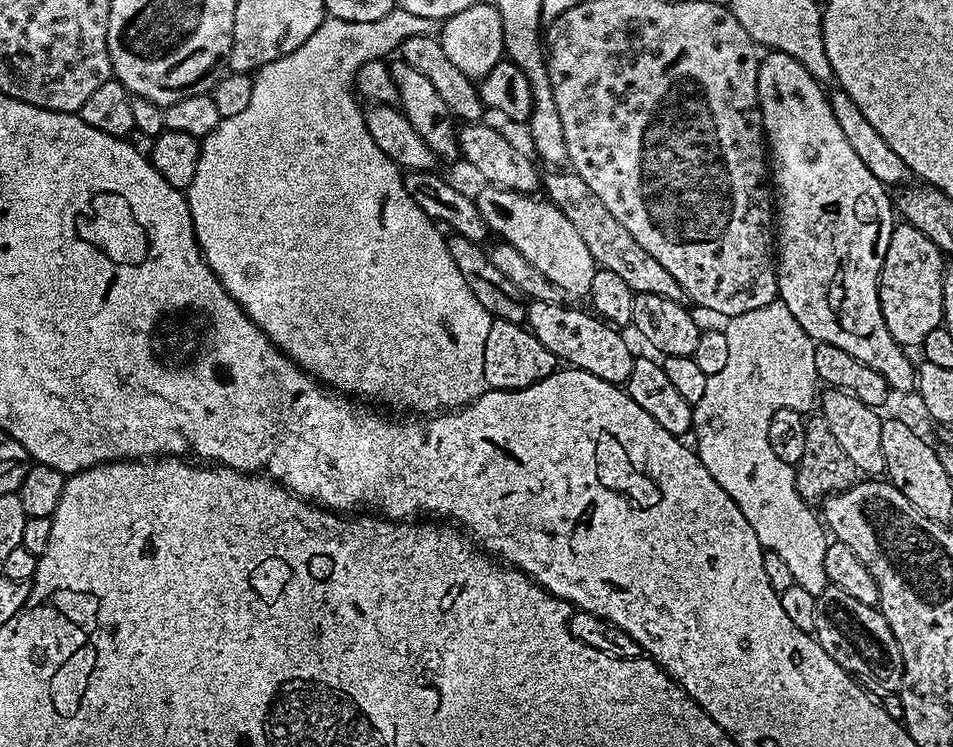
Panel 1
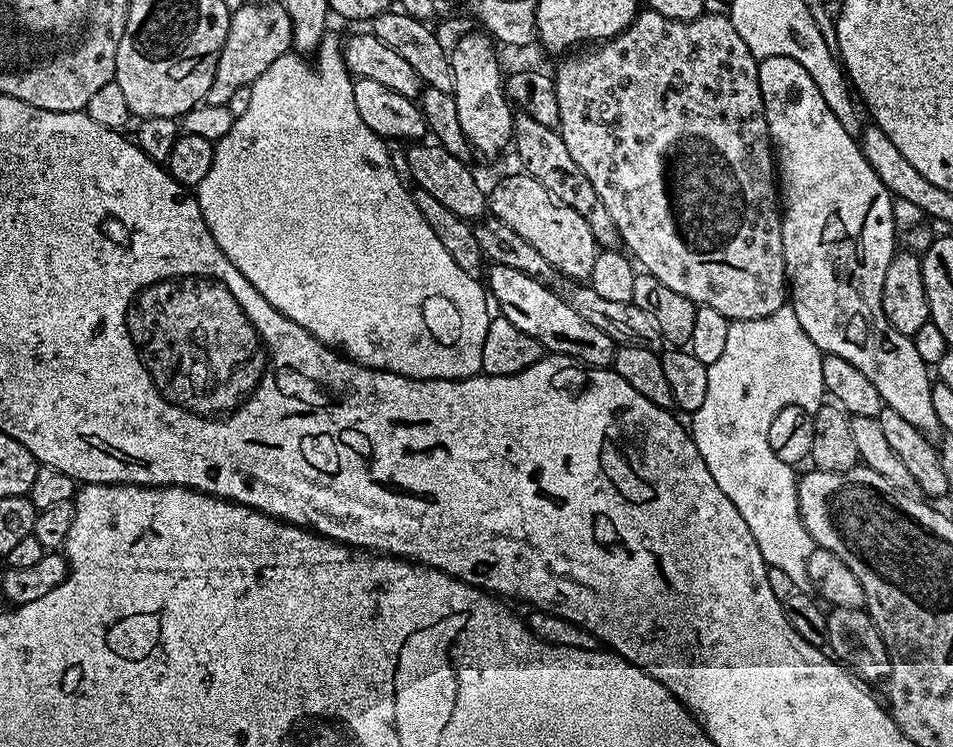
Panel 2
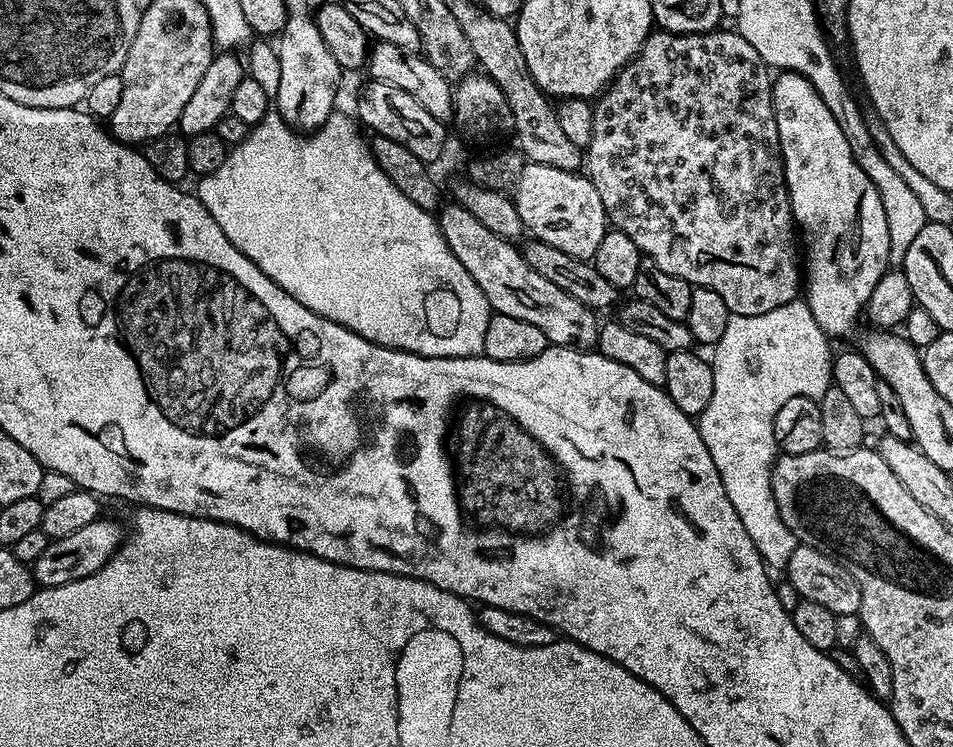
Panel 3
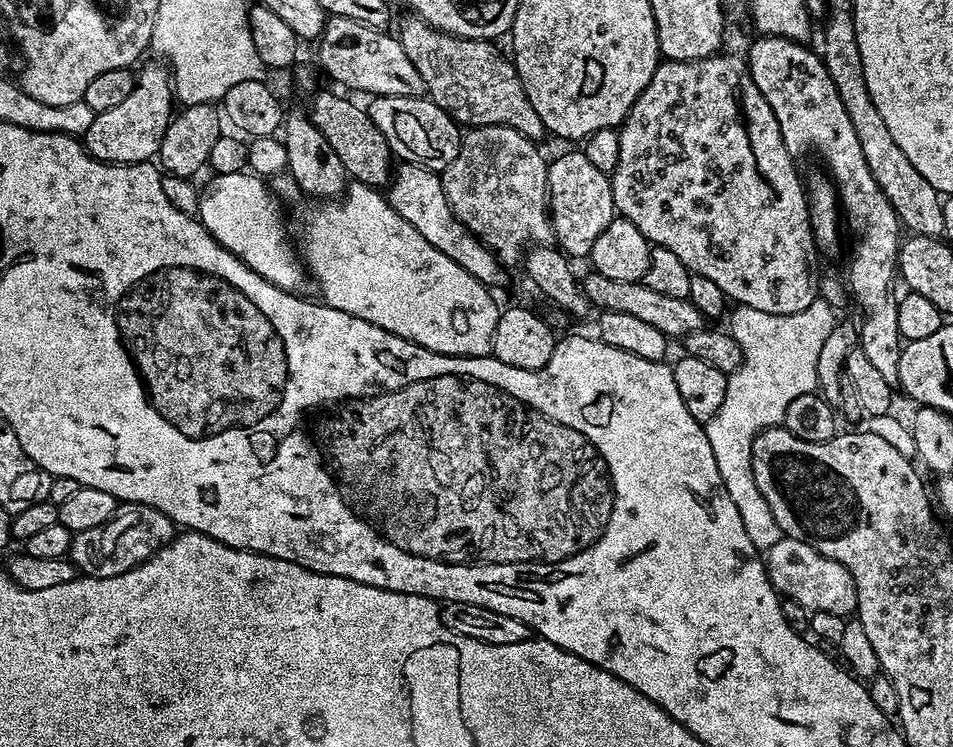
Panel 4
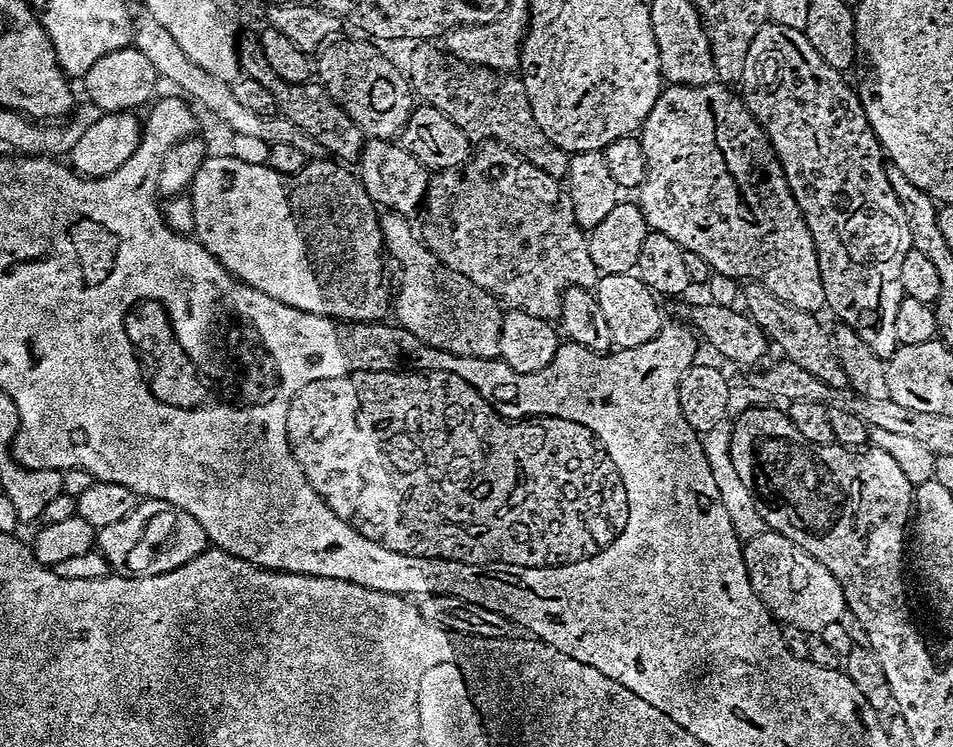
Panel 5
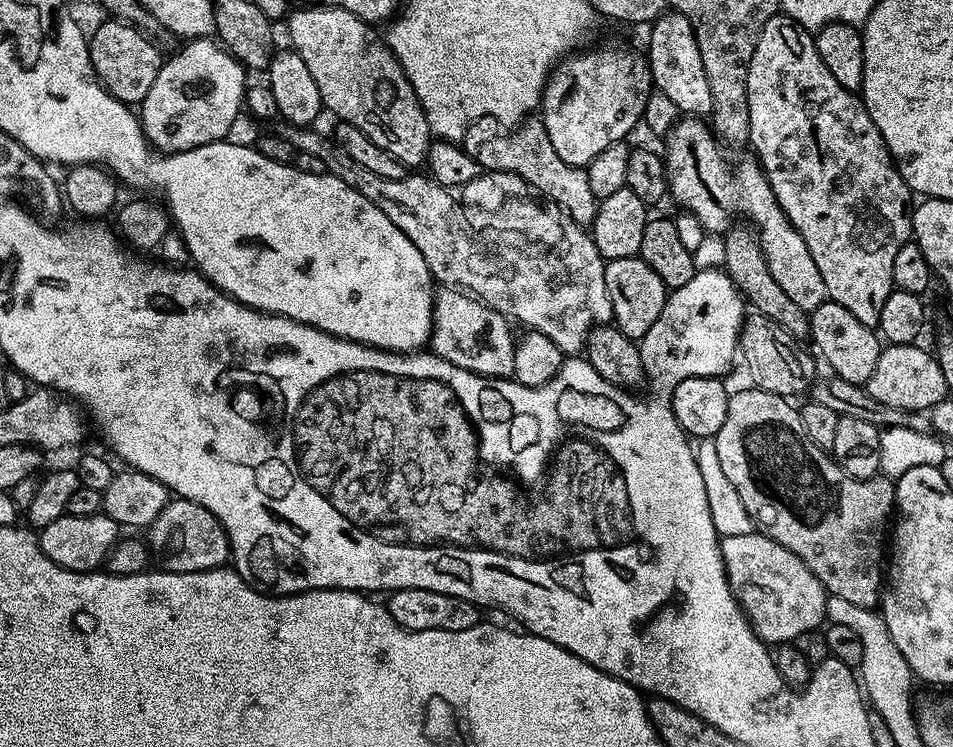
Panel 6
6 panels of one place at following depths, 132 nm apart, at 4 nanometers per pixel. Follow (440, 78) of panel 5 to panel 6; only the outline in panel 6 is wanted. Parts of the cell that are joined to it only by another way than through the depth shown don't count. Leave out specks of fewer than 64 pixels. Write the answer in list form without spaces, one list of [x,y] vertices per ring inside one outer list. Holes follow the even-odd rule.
[[[525,119],[511,131],[514,133],[504,135],[495,134],[490,127],[482,125],[469,127],[465,131],[462,147],[483,171],[513,172],[522,177],[531,189],[540,190],[545,199],[559,205],[581,227],[586,228],[592,224],[599,205],[590,188],[587,169],[575,168],[559,158],[541,119]]]

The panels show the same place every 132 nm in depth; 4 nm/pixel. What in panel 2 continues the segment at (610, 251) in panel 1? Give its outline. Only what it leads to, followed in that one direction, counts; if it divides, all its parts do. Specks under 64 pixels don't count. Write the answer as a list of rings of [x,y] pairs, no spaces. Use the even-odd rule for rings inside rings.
[[[517,115],[514,120],[514,152],[522,158],[523,171],[527,175],[546,186],[546,190],[555,200],[578,210],[578,214],[586,218],[586,224],[590,226],[590,232],[594,234],[601,249],[612,250],[621,243],[620,233],[614,226],[614,218],[610,218],[602,198],[598,198],[598,190],[590,186],[590,178],[582,174],[582,166],[578,166],[574,158],[570,158],[570,150],[566,150],[566,142],[562,142],[557,129],[542,126],[528,115]]]

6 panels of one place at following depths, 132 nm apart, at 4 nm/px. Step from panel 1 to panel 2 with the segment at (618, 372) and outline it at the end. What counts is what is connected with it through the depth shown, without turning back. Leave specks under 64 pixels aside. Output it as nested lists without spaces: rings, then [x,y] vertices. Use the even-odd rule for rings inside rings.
[[[492,264],[487,269],[486,288],[491,299],[498,307],[499,315],[505,316],[518,330],[530,334],[530,338],[539,340],[549,353],[558,356],[569,356],[572,360],[590,368],[607,369],[613,363],[617,345],[612,343],[598,326],[586,322],[578,310],[574,310],[545,281],[535,280],[522,270],[514,270],[509,266]]]

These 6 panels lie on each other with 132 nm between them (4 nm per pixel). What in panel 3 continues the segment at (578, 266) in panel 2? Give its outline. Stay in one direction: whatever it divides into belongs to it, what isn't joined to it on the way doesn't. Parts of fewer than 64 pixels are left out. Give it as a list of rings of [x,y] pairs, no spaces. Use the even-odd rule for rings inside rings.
[[[525,163],[516,180],[514,201],[521,222],[529,233],[533,232],[535,239],[557,247],[576,260],[588,262],[595,257],[606,231],[606,217],[602,198],[598,198],[598,190],[587,175]]]

